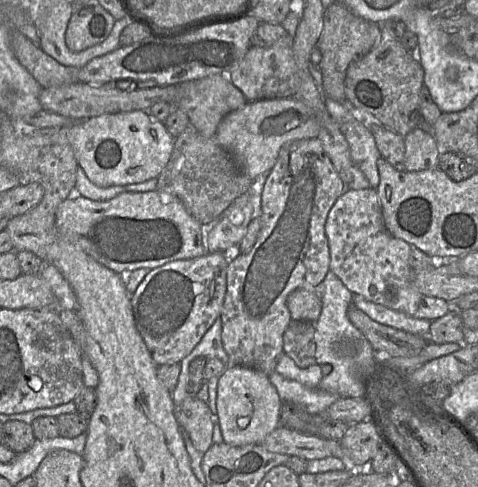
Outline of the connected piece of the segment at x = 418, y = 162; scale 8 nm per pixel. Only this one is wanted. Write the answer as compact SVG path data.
M414 128L404 136L405 169L421 171L439 168L439 156L442 150L434 137L433 130L425 132Z

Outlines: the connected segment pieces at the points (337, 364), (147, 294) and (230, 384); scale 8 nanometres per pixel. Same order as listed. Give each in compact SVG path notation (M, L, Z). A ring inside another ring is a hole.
M331 270L327 273L323 283L322 310L318 320L314 323L315 364L302 369L287 354L282 353L276 364L275 371L284 378L297 381L308 388L324 390L344 398L362 398L365 394L365 387L357 377L358 374L372 368L374 350L368 343L366 336L348 318L348 309L353 305L353 293ZM341 341L356 341L357 366L351 368L350 361L341 361L340 354L335 351L335 344Z
M238 244L237 248L229 248L224 252L168 262L150 269L135 292L131 294L130 302L136 328L158 366L180 362L191 353L207 330L220 317L227 291L227 268L230 261L239 254Z
M229 365L218 378L217 415L224 442L231 446L260 444L280 426L282 401L269 376L261 371Z

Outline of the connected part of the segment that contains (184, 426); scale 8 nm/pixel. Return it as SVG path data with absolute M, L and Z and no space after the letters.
M188 396L175 406L175 416L182 430L184 430L194 448L205 453L213 444L212 413L208 404L196 396Z

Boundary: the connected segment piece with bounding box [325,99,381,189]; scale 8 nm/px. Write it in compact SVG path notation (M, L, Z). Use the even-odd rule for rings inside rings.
M347 99L343 103L326 100L325 105L330 117L339 125L341 133L349 144L354 166L363 172L370 187L376 189L380 179L377 162L381 158L381 154L371 131L355 119L349 111L354 107Z

